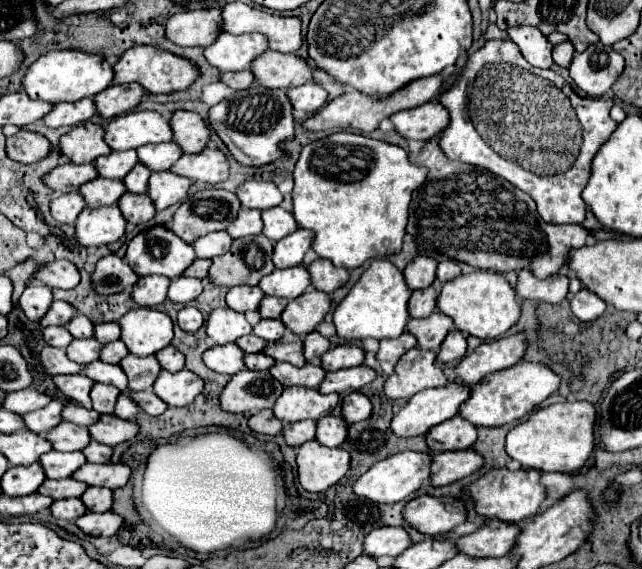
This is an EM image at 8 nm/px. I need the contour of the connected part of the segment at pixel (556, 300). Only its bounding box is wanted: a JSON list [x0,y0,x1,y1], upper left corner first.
[516,270,568,304]

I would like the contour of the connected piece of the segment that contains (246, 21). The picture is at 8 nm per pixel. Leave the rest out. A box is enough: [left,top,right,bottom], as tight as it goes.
[222,2,302,52]

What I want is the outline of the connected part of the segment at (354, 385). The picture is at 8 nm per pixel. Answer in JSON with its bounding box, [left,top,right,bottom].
[318,364,376,396]

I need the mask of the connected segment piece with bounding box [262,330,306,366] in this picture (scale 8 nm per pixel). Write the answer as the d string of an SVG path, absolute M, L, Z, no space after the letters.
M286 330L278 342L268 342L262 352L266 356L272 356L276 362L288 362L294 366L306 364L304 354L302 354L302 338L292 334L290 330Z

